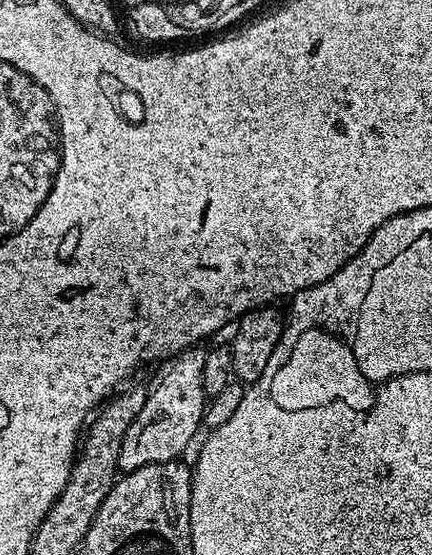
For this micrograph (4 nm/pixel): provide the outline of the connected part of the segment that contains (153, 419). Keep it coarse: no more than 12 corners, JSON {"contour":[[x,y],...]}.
{"contour":[[208,350],[167,363],[134,416],[117,471],[174,462],[202,429]]}

